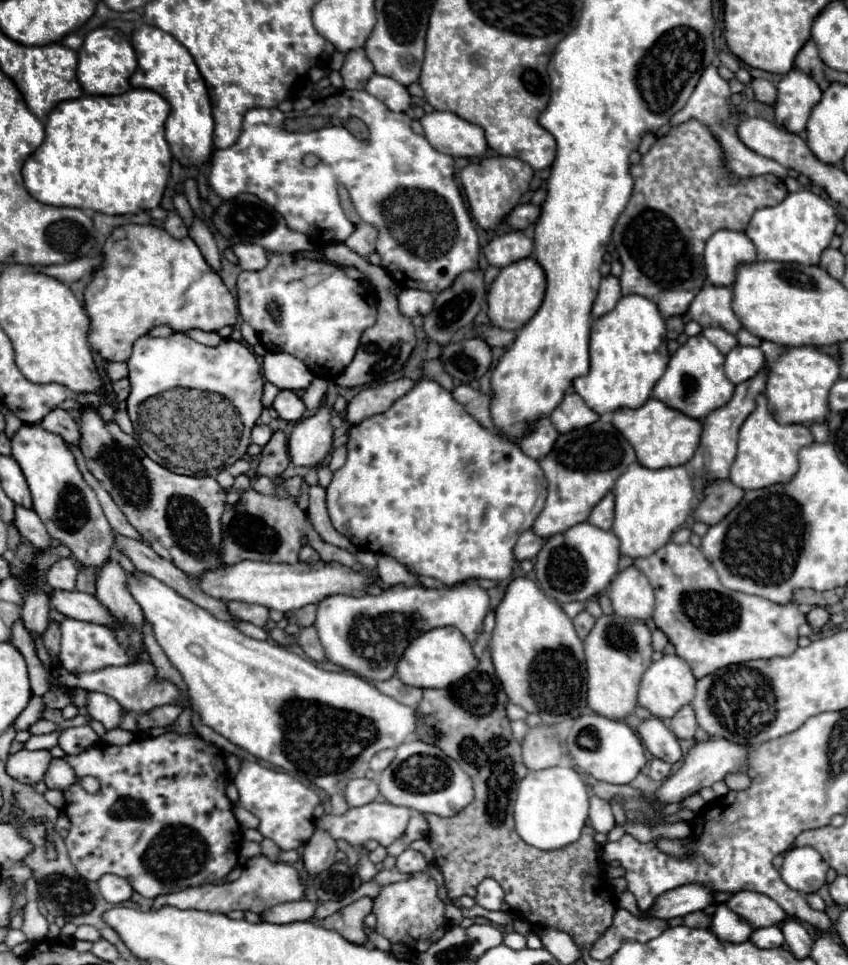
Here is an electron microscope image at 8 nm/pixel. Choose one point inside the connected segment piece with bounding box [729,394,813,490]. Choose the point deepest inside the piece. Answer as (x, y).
(767, 451)

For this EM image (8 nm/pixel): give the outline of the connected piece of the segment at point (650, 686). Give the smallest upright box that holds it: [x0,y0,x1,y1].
[639,654,695,720]

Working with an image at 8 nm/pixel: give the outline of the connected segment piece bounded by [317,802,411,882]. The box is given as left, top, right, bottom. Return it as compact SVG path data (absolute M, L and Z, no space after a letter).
M369 802L369 804L359 806L359 808L349 808L345 814L339 814L339 816L325 814L325 816L321 816L317 820L317 828L329 832L329 836L333 836L333 840L347 840L361 854L361 860L359 860L359 866L357 866L357 874L359 874L361 882L369 882L377 874L377 868L367 858L367 852L363 850L363 844L367 840L377 840L379 844L389 846L395 838L399 838L405 832L409 818L411 818L411 810L409 808L393 806L393 804L387 804L387 802Z

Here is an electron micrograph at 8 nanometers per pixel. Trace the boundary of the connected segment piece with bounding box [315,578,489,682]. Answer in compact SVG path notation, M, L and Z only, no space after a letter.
M467 578L451 588L425 588L395 584L383 588L379 596L347 596L335 594L319 602L317 608L317 632L321 646L325 650L327 662L351 670L353 674L369 680L381 682L397 676L397 662L401 660L405 648L421 634L441 626L459 628L465 638L473 644L483 630L483 618L489 612L489 594L477 584L477 580Z

